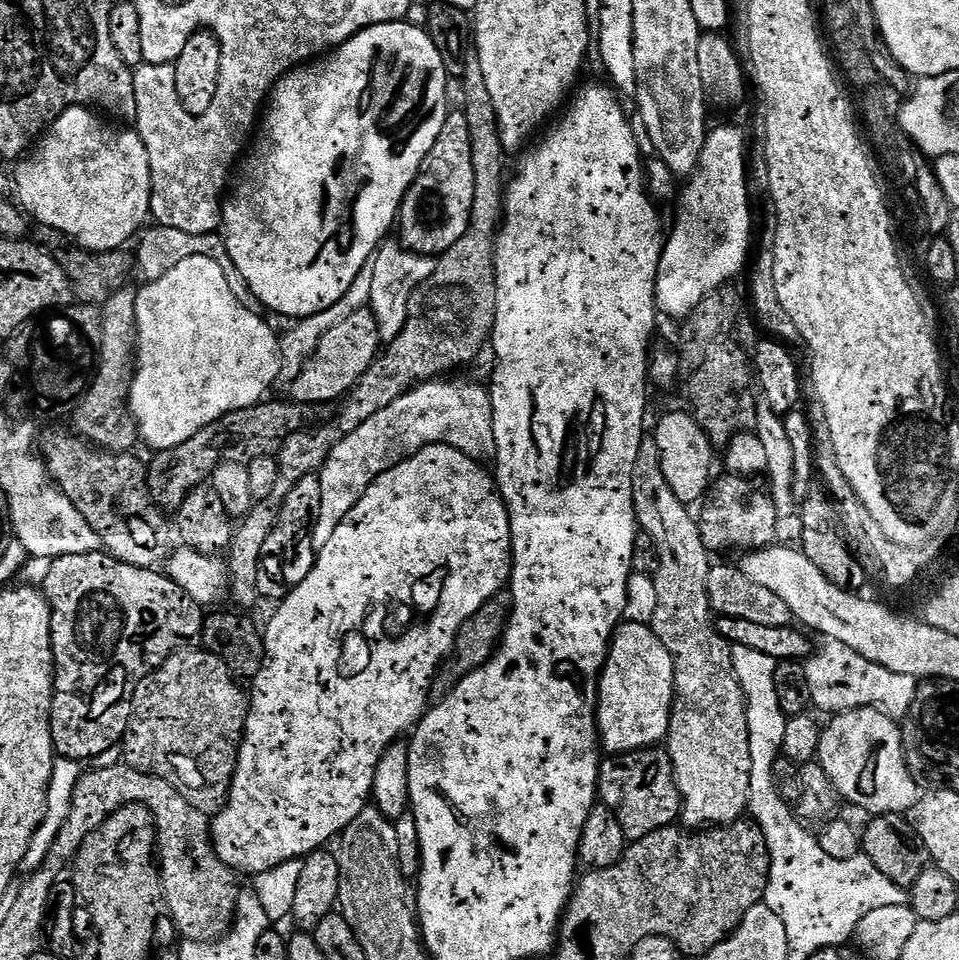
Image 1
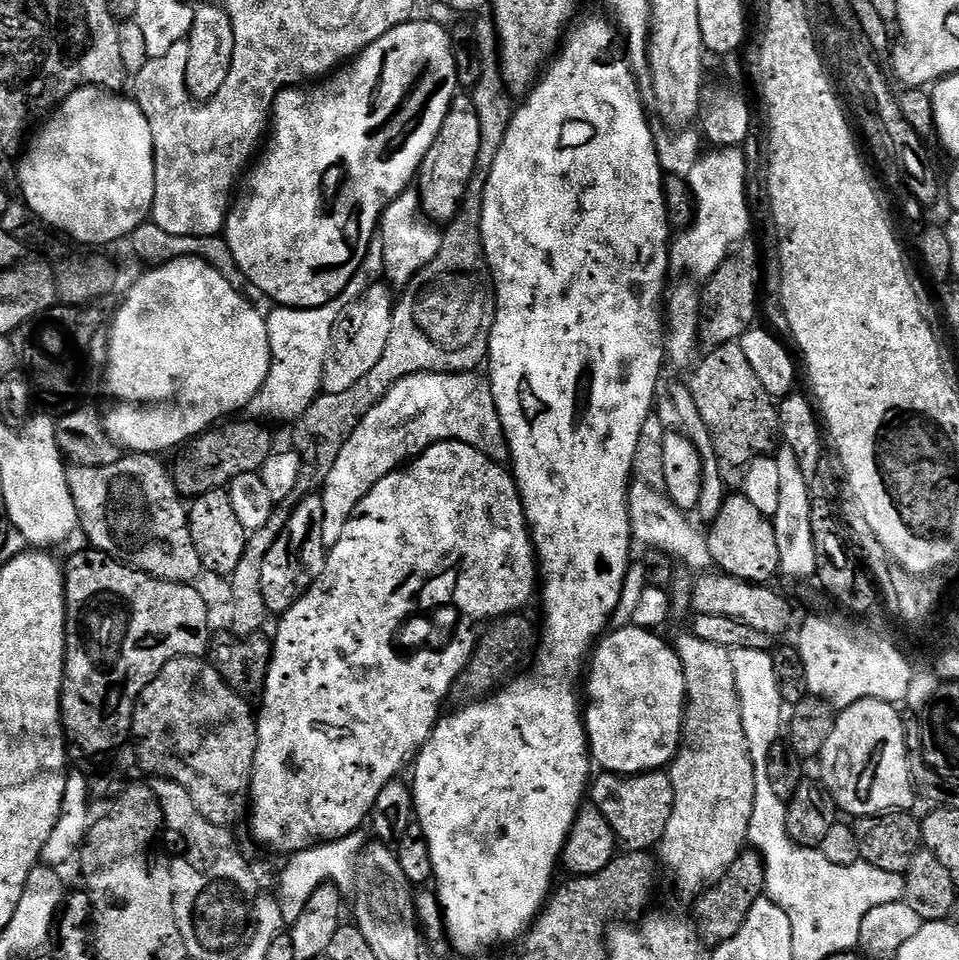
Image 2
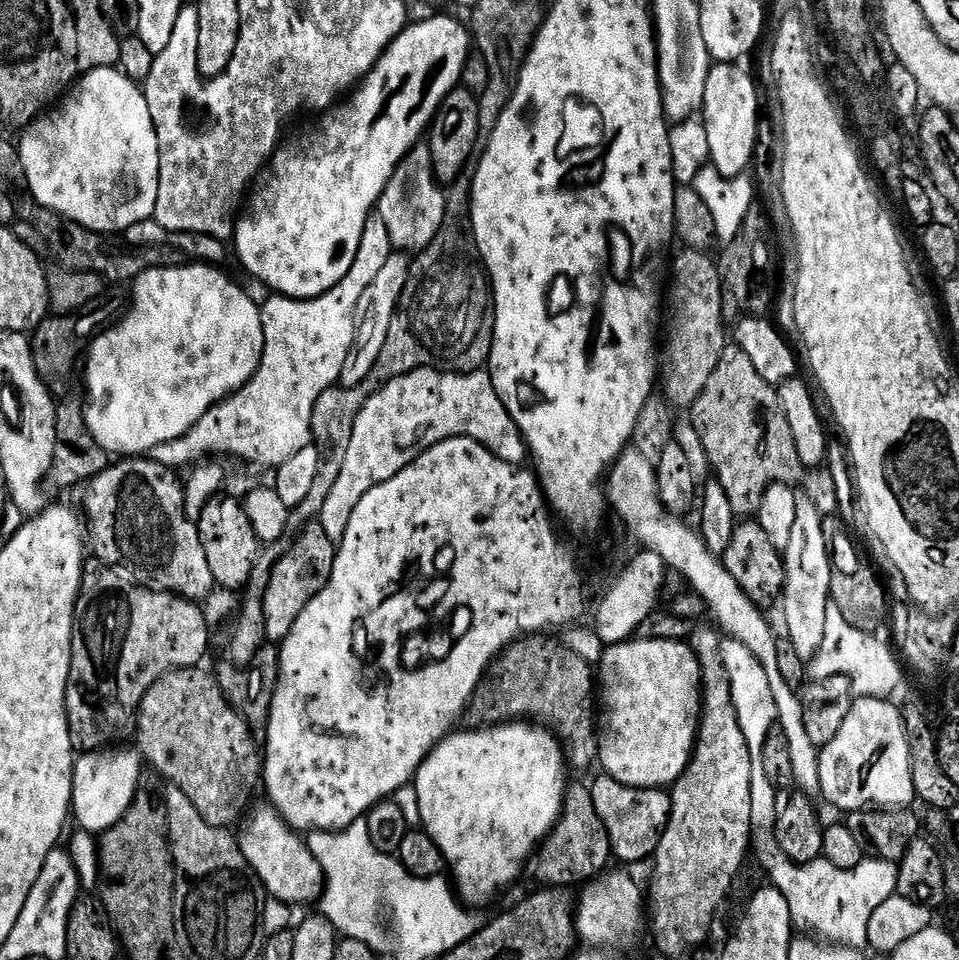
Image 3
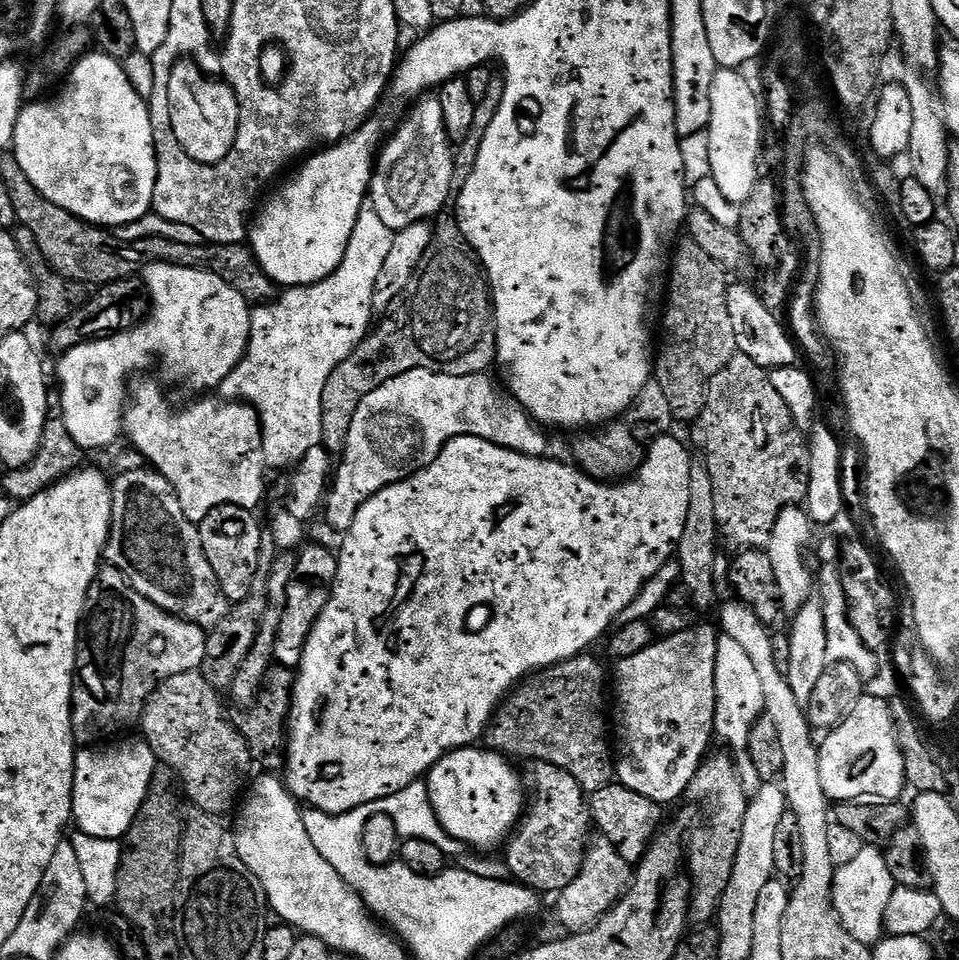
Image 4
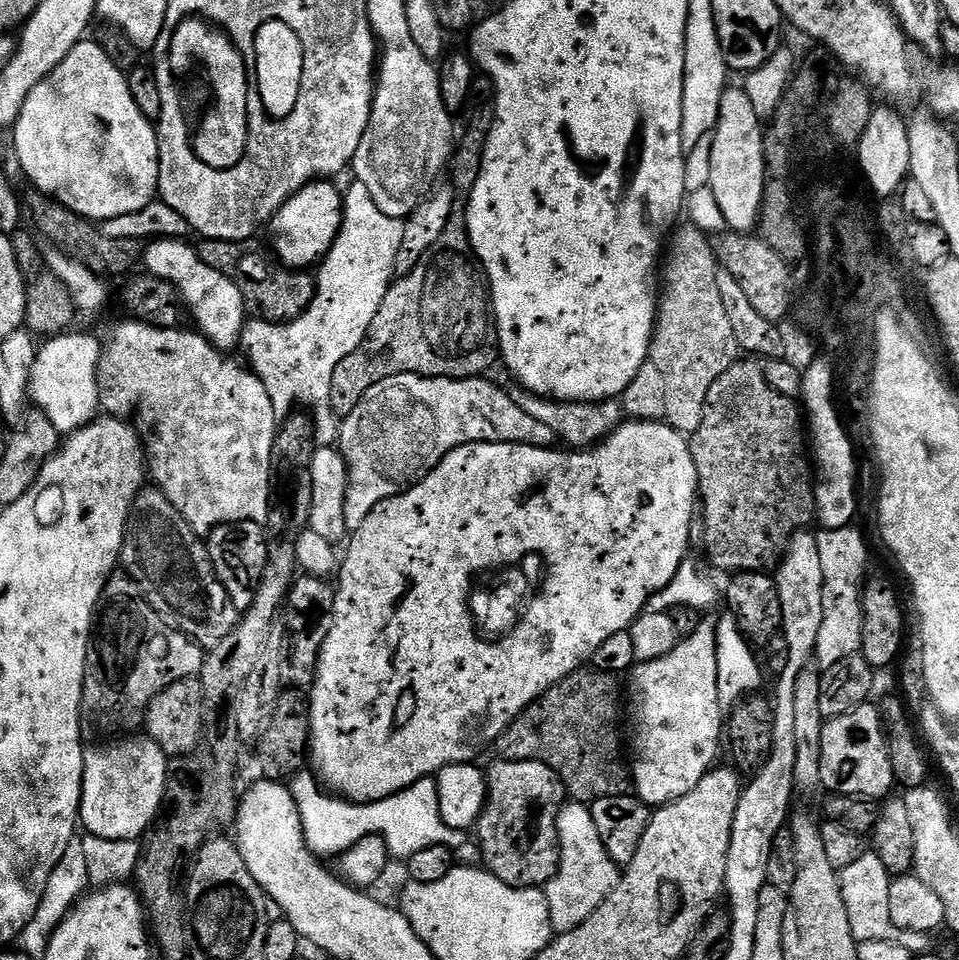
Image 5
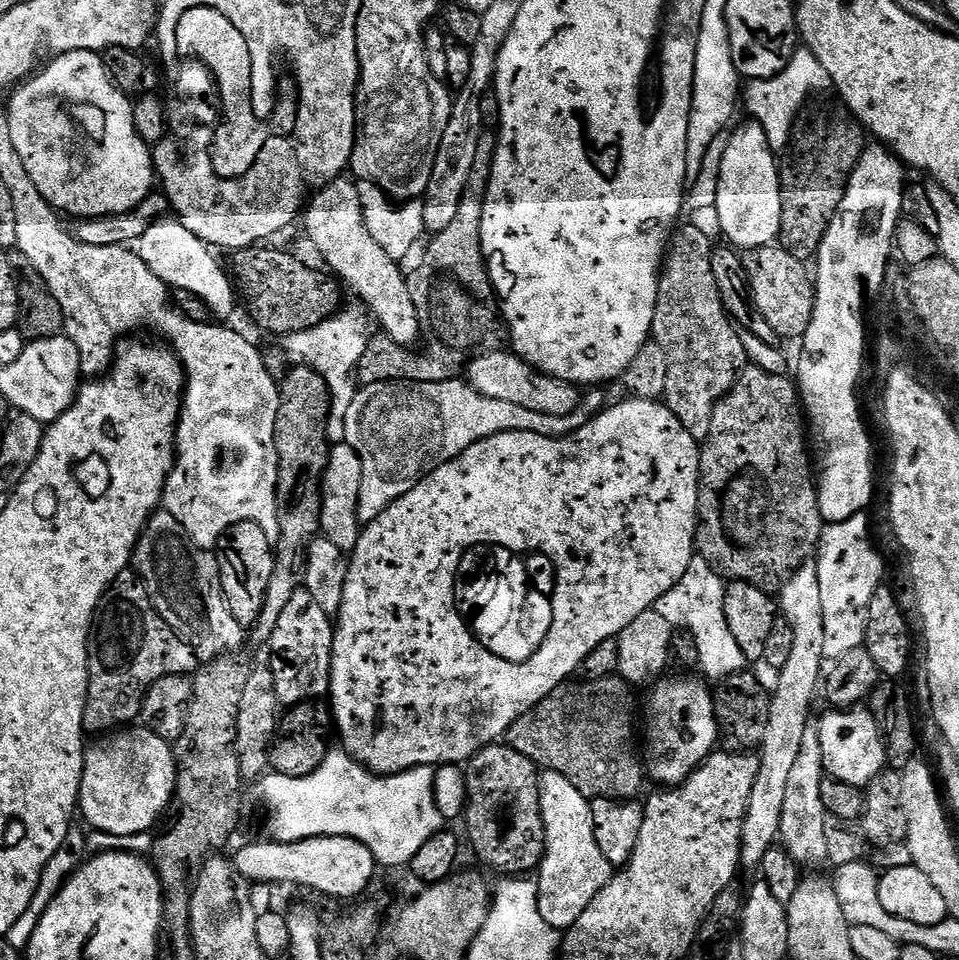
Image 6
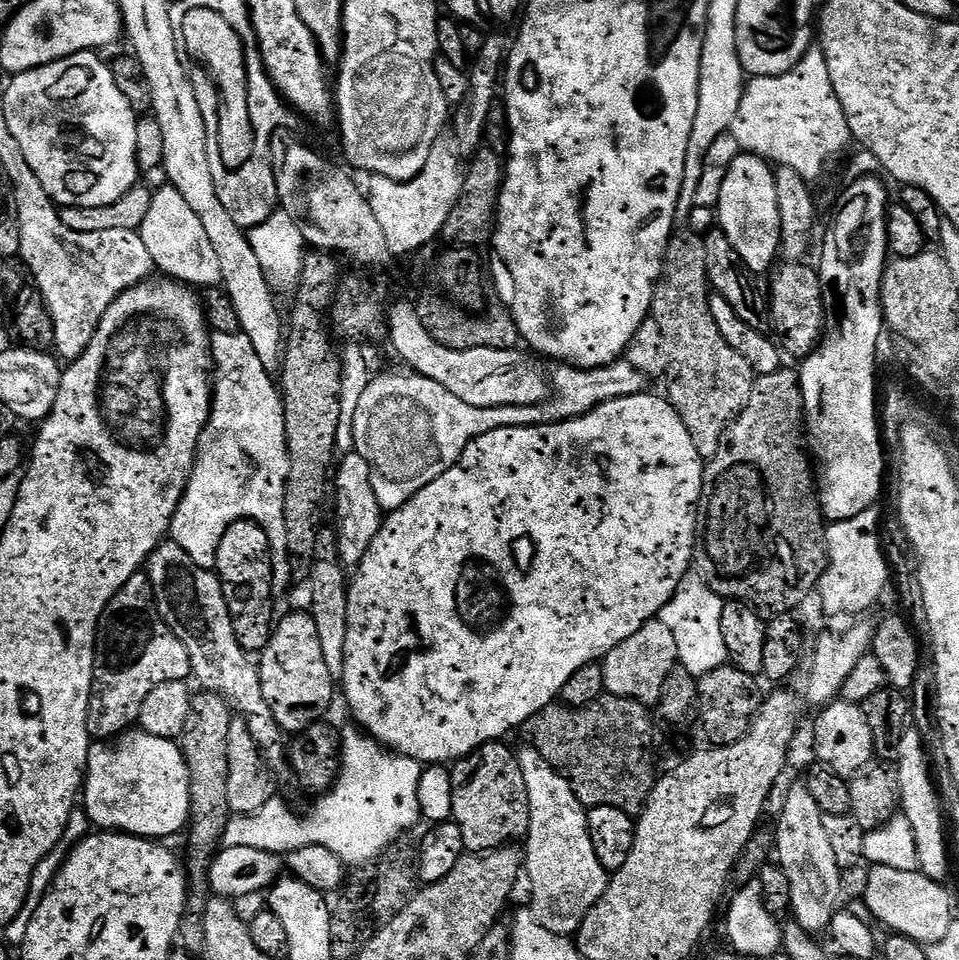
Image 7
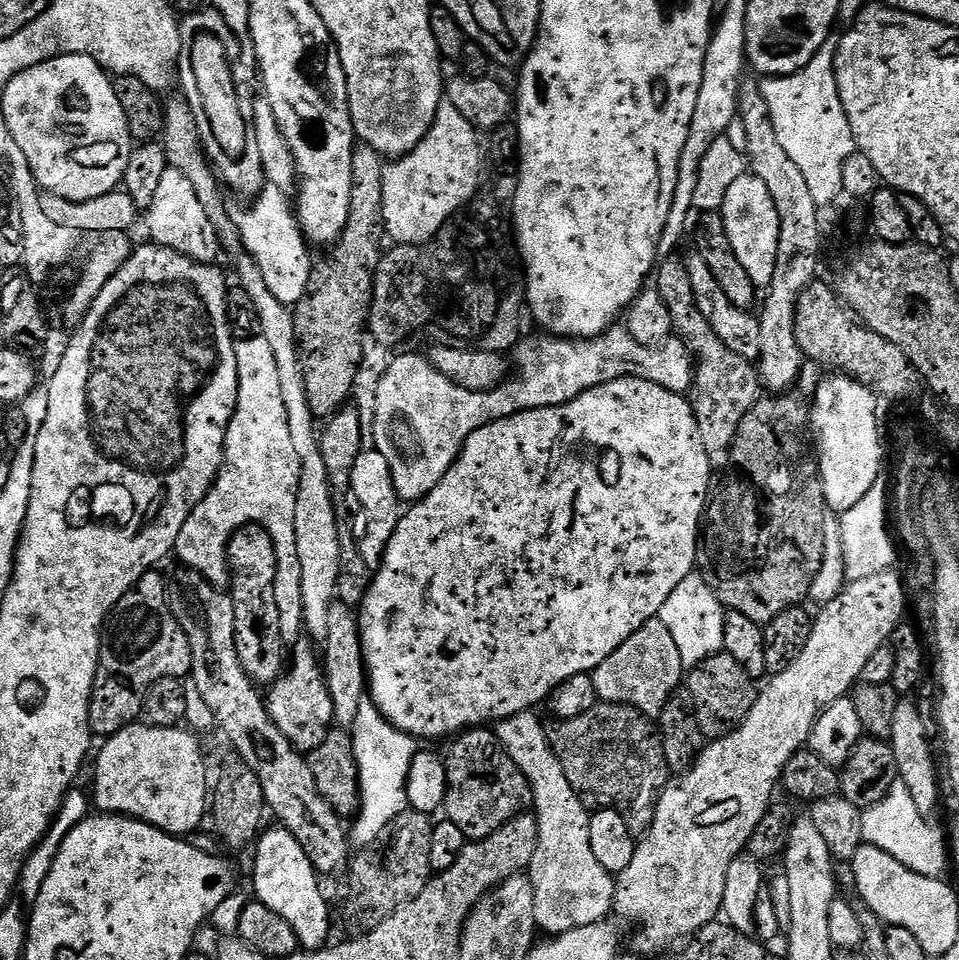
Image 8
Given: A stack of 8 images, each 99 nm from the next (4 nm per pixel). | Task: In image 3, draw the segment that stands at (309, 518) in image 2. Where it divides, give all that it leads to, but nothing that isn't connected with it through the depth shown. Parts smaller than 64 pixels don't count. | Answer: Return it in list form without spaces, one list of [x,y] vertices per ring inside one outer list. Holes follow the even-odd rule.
[[[313,522],[301,530],[298,538],[292,541],[290,550],[282,554],[278,566],[274,566],[270,574],[270,586],[266,586],[266,598],[264,599],[266,634],[269,641],[283,642],[290,634],[290,630],[294,630],[294,622],[298,622],[298,614],[302,614],[302,610],[306,610],[306,606],[310,606],[312,599],[328,585],[330,574],[334,570],[337,547],[337,541],[332,540],[330,534],[326,534],[326,530],[322,530],[318,522]]]

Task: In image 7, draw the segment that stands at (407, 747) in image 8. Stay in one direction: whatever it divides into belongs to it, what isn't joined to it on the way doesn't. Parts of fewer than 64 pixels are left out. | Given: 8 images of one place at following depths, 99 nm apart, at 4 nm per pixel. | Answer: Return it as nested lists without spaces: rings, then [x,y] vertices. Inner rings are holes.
[[[346,726],[340,728],[340,755],[340,778],[331,791],[317,799],[319,801],[312,810],[310,822],[302,823],[293,810],[286,806],[282,797],[275,796],[252,816],[231,817],[223,834],[221,847],[233,849],[234,846],[251,846],[256,850],[266,850],[272,855],[287,856],[310,845],[322,845],[326,850],[338,854],[345,865],[364,866],[397,843],[403,837],[400,836],[403,832],[408,832],[416,823],[421,823],[418,806],[418,782],[422,771],[420,763],[408,756],[398,756],[395,752],[386,750],[384,745],[379,744],[359,726],[352,726],[352,729]]]

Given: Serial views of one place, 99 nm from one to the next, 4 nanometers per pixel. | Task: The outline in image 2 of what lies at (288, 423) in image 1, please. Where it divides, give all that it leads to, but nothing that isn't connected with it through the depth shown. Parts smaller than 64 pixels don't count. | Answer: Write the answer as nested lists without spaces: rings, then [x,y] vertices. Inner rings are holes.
[[[236,418],[220,427],[191,441],[179,453],[180,461],[171,465],[172,481],[181,497],[195,498],[215,488],[227,489],[243,472],[259,473],[264,463],[274,455],[272,436],[264,429],[267,427],[263,423],[251,418]]]

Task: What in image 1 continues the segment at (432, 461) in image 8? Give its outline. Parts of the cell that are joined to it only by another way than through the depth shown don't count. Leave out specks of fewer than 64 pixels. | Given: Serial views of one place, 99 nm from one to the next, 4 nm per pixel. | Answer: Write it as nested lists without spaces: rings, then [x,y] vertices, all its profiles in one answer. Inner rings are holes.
[[[425,382],[416,385],[415,388],[398,397],[386,410],[378,410],[374,418],[366,418],[358,430],[354,430],[326,458],[324,467],[320,469],[320,485],[322,486],[322,498],[320,509],[316,515],[316,525],[312,531],[312,544],[320,549],[330,542],[334,530],[350,514],[350,510],[364,497],[366,490],[377,478],[388,472],[394,466],[398,466],[403,460],[409,460],[414,454],[418,454],[426,446],[431,444],[445,444],[456,448],[462,454],[466,454],[473,461],[484,462],[484,459],[495,457],[496,443],[494,442],[494,426],[492,425],[492,397],[487,387],[479,388],[476,384],[440,384],[444,382]]]

